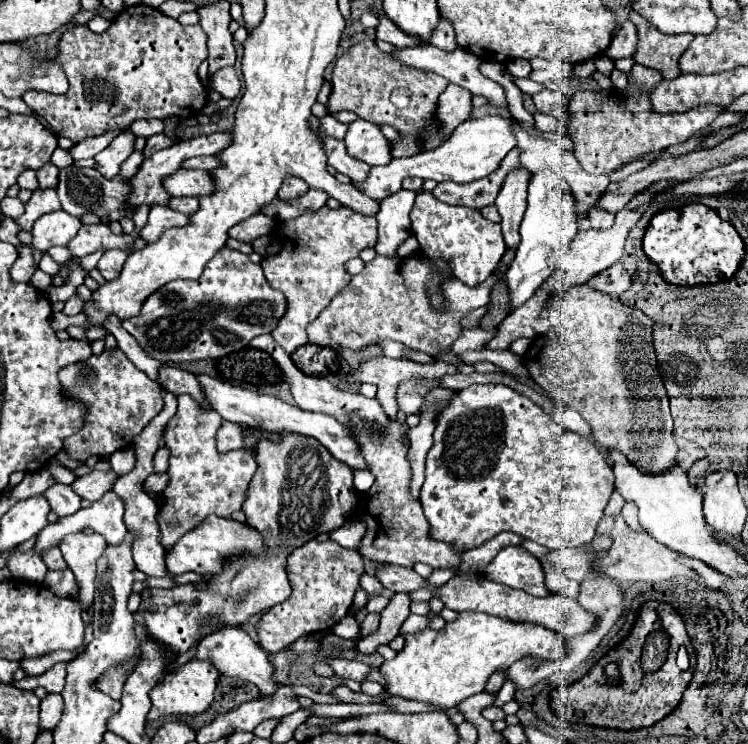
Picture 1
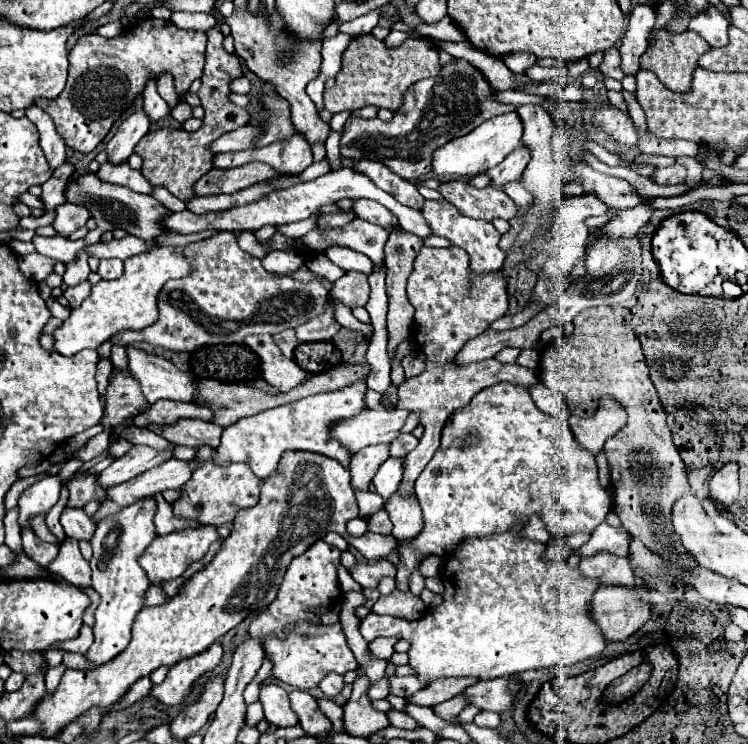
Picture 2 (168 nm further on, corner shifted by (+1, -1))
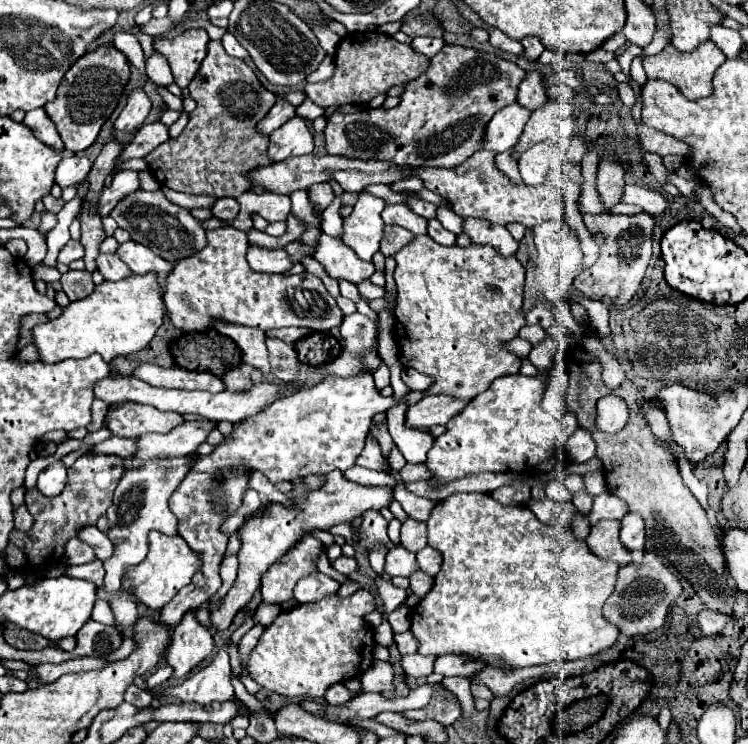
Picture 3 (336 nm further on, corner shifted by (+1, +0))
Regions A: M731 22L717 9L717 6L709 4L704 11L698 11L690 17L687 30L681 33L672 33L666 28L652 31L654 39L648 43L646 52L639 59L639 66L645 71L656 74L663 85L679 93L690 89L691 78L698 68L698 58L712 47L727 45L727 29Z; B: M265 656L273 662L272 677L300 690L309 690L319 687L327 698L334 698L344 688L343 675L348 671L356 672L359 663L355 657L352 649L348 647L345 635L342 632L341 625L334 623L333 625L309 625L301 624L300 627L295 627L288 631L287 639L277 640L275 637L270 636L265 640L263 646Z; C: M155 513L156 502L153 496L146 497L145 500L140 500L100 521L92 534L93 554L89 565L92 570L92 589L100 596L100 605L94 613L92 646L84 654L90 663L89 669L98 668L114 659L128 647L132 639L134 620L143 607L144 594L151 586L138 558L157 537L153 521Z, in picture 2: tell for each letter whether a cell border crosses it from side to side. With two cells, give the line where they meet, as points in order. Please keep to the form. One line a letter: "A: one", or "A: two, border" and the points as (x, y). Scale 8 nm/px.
A: two, border (687, 30), (694, 30), (705, 40), (710, 48)
B: two, border (342, 676), (337, 672), (329, 671), (319, 681), (319, 686)
C: one

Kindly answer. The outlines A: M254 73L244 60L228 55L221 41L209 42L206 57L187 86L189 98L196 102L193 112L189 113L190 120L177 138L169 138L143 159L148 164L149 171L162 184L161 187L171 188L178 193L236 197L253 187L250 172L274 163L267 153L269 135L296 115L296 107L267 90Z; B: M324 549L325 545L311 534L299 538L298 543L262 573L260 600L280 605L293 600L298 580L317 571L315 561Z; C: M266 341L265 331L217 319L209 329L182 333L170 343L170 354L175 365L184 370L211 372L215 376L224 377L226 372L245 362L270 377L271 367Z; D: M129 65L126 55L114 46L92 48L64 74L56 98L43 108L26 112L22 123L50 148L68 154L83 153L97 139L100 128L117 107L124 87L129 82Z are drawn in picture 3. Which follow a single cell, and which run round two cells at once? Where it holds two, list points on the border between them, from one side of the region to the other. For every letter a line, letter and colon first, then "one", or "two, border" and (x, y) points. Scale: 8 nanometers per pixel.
A: two, border (278, 97), (256, 124), (260, 131), (268, 135)
B: one
C: two, border (212, 328), (229, 337), (235, 343), (244, 361)
D: two, border (43, 106), (47, 117), (55, 127), (65, 151)

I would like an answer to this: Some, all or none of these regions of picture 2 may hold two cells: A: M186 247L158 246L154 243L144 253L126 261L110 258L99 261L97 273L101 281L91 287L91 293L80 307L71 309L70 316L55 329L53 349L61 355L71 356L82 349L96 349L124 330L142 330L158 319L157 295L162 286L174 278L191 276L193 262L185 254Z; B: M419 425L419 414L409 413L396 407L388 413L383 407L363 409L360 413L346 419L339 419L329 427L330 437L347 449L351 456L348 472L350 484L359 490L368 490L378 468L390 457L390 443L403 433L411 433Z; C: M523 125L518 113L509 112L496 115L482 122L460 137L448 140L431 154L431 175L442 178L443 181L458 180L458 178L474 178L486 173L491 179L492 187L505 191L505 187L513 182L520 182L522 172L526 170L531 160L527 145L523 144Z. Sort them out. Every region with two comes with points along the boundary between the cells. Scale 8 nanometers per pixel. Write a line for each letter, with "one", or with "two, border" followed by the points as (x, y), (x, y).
A: two, border (123, 262), (123, 271), (118, 278), (102, 280)
B: two, border (389, 443), (380, 442), (365, 446), (351, 456)
C: two, border (523, 144), (504, 158), (485, 172)

